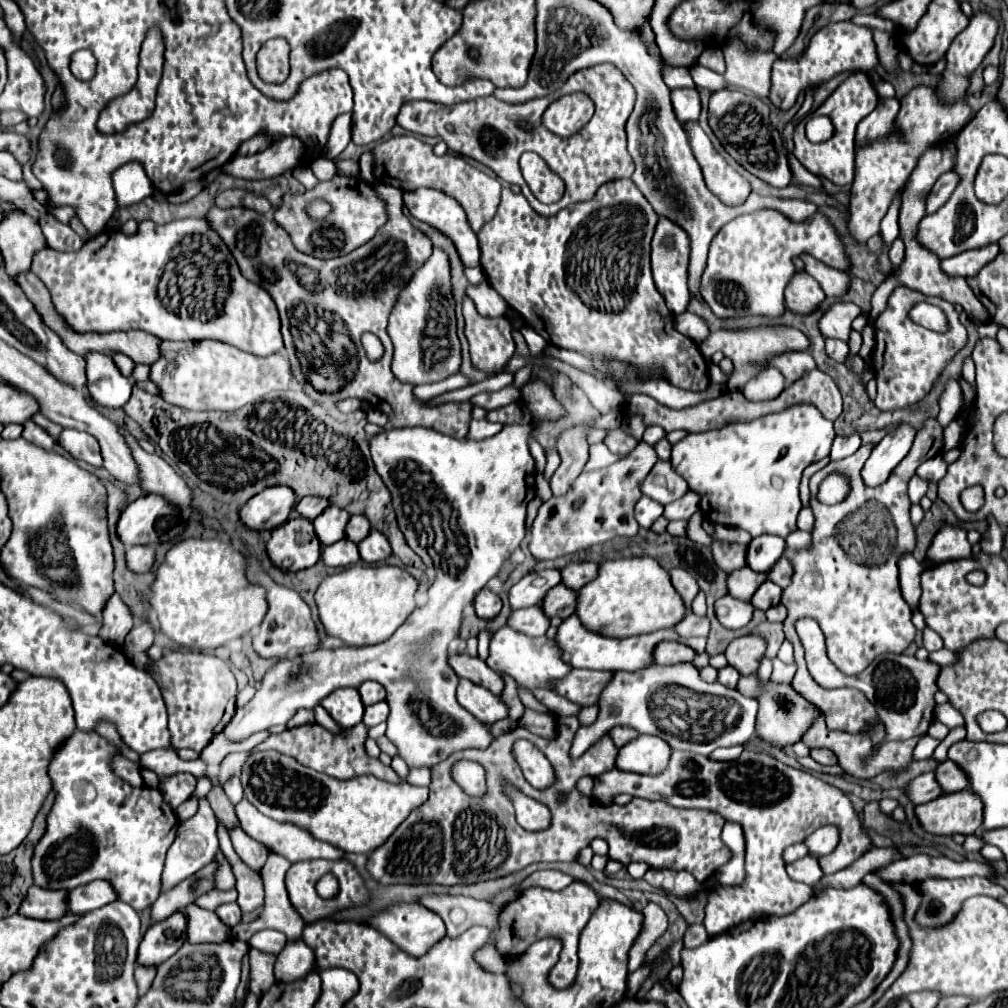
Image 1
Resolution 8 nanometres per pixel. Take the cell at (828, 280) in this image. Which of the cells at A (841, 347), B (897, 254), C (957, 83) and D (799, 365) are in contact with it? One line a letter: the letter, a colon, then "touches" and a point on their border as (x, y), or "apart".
A: apart
B: apart
C: apart
D: apart

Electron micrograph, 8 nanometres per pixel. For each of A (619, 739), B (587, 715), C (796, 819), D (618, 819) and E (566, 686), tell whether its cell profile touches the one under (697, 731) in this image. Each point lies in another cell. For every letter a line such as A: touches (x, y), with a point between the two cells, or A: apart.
A: touches (624, 725)
B: touches (595, 718)
C: touches (691, 751)
D: touches (587, 750)
E: touches (603, 688)

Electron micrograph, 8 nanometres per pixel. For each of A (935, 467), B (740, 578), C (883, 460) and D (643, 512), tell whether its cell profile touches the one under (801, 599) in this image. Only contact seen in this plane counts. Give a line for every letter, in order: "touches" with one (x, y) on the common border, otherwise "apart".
A: touches (926, 460)
B: apart
C: touches (893, 468)
D: apart

